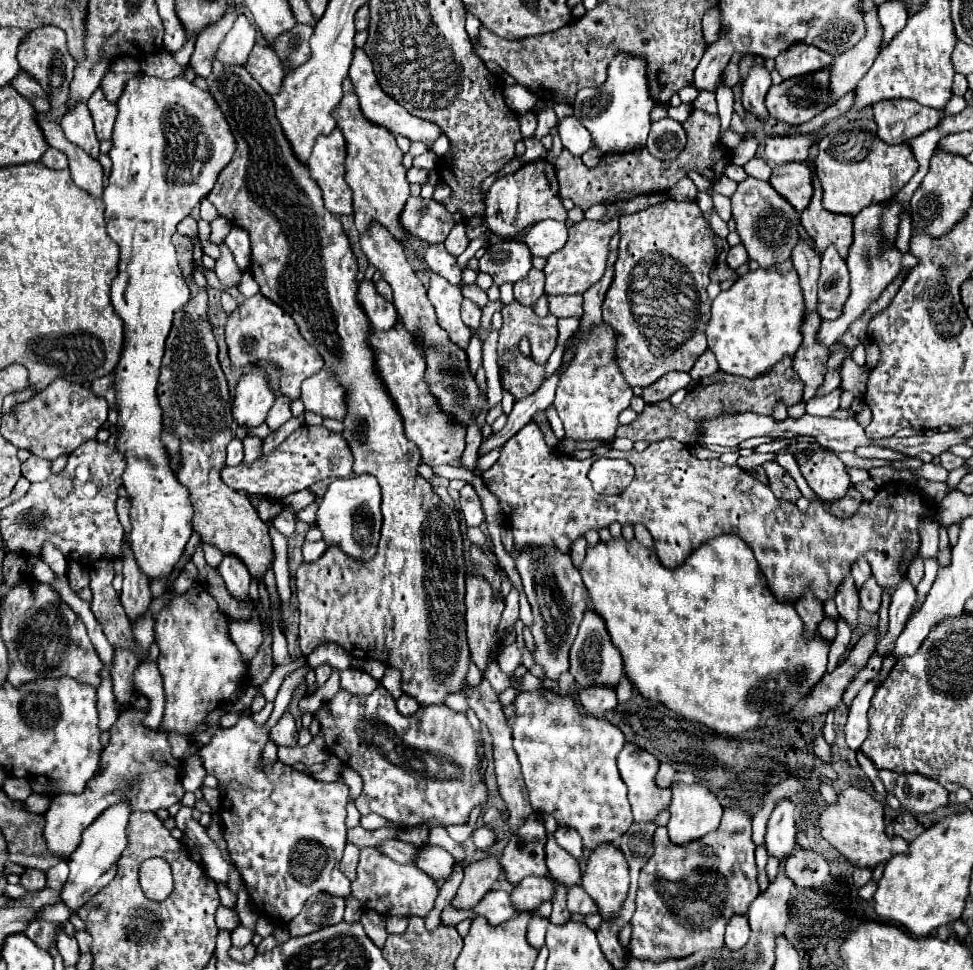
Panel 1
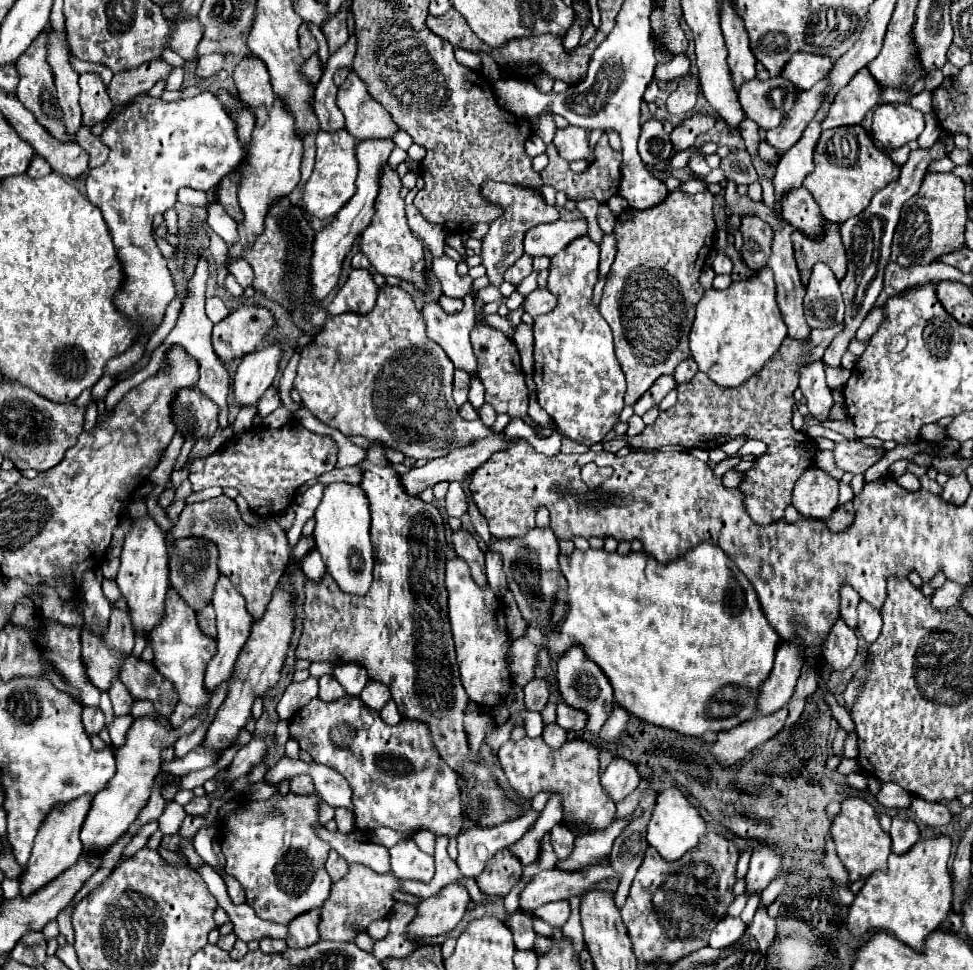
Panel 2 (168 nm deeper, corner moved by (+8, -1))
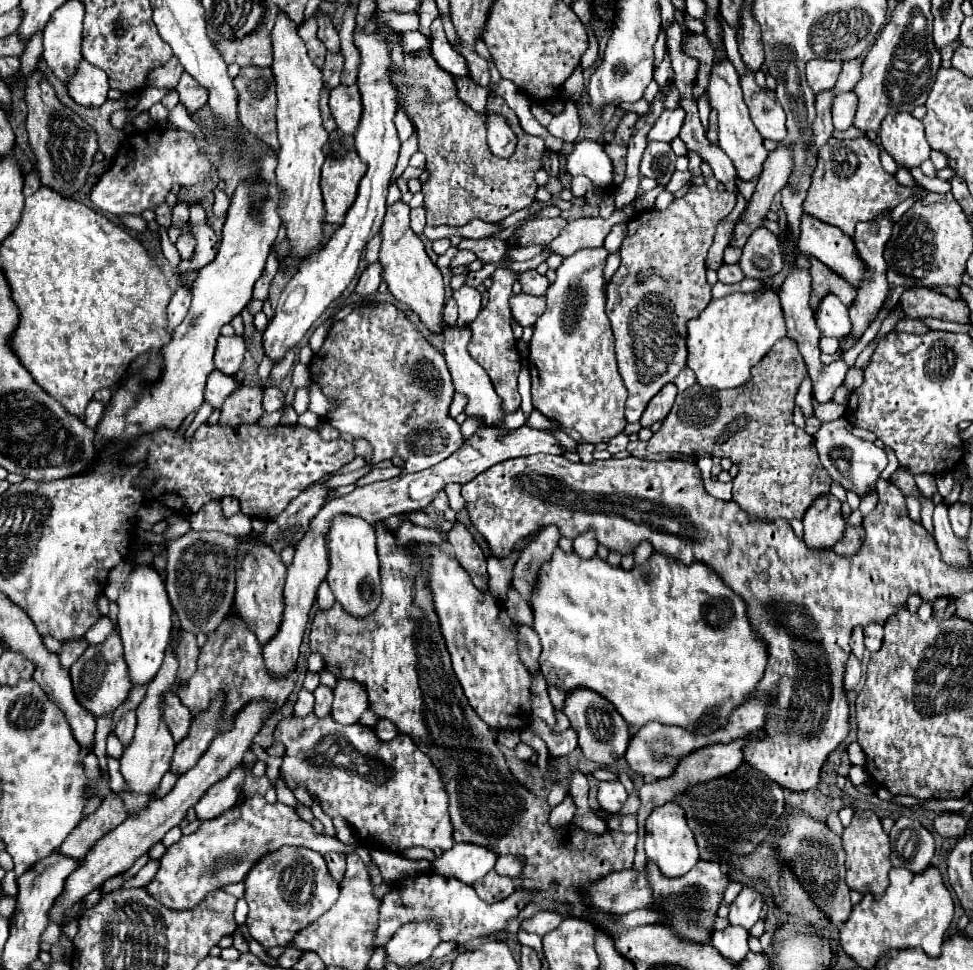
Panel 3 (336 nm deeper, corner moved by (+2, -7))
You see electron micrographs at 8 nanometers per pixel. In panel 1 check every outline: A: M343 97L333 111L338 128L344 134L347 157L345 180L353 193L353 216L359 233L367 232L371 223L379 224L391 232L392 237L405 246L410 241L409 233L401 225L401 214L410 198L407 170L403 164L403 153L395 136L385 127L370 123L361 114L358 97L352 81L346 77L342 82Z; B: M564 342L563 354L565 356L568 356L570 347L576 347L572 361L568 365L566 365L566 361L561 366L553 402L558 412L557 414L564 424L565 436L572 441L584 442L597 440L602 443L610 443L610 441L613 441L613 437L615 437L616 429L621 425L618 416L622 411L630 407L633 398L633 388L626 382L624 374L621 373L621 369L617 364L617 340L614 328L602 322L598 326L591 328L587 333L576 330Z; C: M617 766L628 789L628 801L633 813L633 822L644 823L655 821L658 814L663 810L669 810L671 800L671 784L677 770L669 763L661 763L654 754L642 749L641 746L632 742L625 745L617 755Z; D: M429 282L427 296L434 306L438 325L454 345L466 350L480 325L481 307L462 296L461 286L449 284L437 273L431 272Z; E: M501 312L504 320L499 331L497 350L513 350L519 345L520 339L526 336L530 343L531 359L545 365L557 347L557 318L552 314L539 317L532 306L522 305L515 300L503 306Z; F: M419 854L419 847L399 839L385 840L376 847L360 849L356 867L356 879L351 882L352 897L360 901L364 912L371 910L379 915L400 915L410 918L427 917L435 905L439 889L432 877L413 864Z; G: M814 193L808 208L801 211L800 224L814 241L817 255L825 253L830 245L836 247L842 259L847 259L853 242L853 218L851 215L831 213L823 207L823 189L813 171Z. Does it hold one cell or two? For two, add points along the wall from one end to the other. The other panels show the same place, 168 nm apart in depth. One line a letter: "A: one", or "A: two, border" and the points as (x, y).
A: one
B: one
C: two, border (661, 763), (655, 773), (654, 782), (660, 787), (670, 788)
D: two, border (464, 298), (460, 303), (460, 317), (474, 330)
E: one
F: two, border (375, 848), (397, 862), (412, 864)
G: one

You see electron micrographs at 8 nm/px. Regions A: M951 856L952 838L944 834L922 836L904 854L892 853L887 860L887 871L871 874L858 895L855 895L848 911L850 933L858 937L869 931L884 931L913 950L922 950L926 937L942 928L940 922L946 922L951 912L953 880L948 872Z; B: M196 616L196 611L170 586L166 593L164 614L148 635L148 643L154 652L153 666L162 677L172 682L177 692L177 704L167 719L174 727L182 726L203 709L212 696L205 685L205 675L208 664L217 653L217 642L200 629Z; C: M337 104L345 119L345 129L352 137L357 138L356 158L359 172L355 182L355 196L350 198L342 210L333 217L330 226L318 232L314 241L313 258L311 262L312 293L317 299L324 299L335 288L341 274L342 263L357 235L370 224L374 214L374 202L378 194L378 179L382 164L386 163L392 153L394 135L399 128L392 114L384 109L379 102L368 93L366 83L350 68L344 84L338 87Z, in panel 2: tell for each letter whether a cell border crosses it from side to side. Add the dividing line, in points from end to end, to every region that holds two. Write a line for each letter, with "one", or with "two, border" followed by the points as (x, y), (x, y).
A: one
B: one
C: two, border (392, 139), (381, 137), (357, 141)

